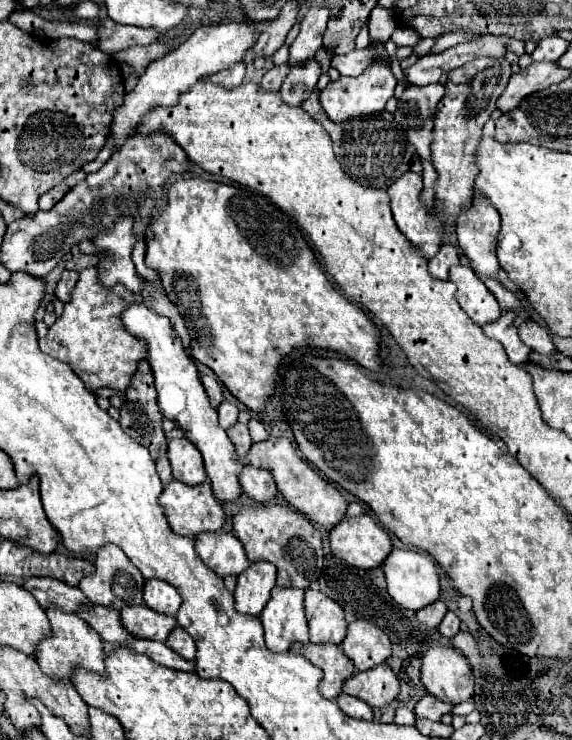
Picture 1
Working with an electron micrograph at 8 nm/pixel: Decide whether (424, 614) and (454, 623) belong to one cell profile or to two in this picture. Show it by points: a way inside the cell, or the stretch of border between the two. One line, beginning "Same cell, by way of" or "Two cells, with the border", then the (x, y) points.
Two cells, with the border (436, 631), (438, 627), (441, 625), (441, 622), (443, 621), (443, 618), (445, 618), (445, 614), (448, 611)

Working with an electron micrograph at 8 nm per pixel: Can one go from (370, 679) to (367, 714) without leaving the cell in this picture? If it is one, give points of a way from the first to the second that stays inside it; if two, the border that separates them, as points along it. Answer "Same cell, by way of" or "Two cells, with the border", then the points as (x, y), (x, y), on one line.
Two cells, with the border (342, 693), (356, 696), (359, 700), (363, 700), (363, 702), (366, 702), (375, 709)

